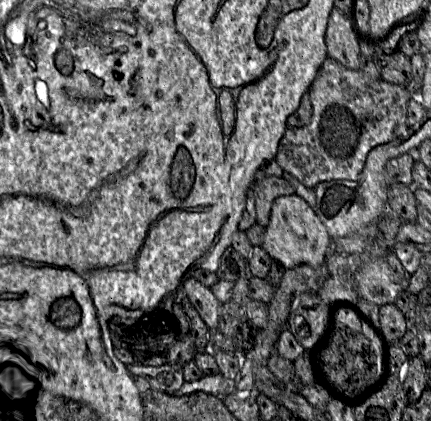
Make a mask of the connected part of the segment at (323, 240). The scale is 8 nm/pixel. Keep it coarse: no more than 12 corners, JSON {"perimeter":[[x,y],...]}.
{"perimeter":[[303,198],[274,200],[261,247],[289,270],[325,264],[326,227]]}

